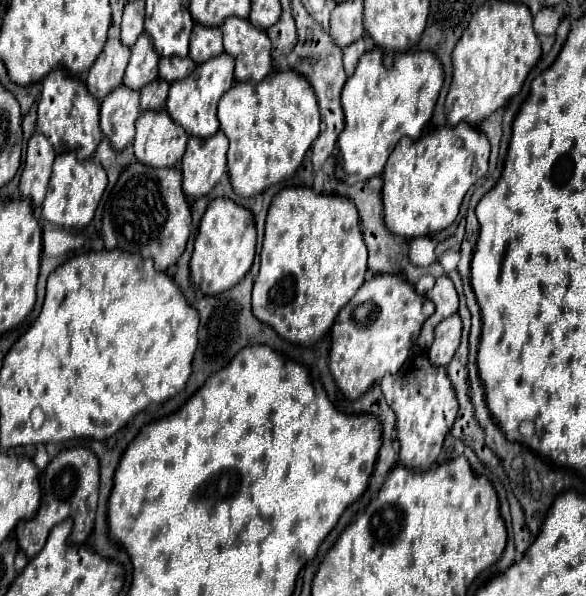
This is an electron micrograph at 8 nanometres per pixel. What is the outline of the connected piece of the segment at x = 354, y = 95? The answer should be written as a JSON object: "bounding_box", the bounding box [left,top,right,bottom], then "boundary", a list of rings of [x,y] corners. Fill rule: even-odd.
{"bounding_box":[335,47,443,185],"boundary":[[[379,47],[363,53],[355,73],[347,79],[341,91],[345,129],[337,141],[339,159],[335,175],[347,185],[381,175],[387,157],[401,137],[409,137],[413,141],[419,139],[425,123],[431,119],[443,81],[443,65],[439,63],[439,57],[431,55],[431,51],[413,49],[403,55],[395,55],[391,67],[383,63]]]}

